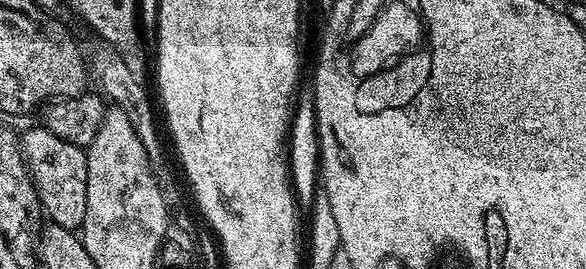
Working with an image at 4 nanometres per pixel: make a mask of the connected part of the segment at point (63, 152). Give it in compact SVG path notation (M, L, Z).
M46 126L31 127L23 136L18 136L19 151L23 154L23 166L35 185L38 206L47 210L47 219L61 225L71 232L78 232L85 221L85 201L87 200L87 152L82 147L73 145L57 137Z

